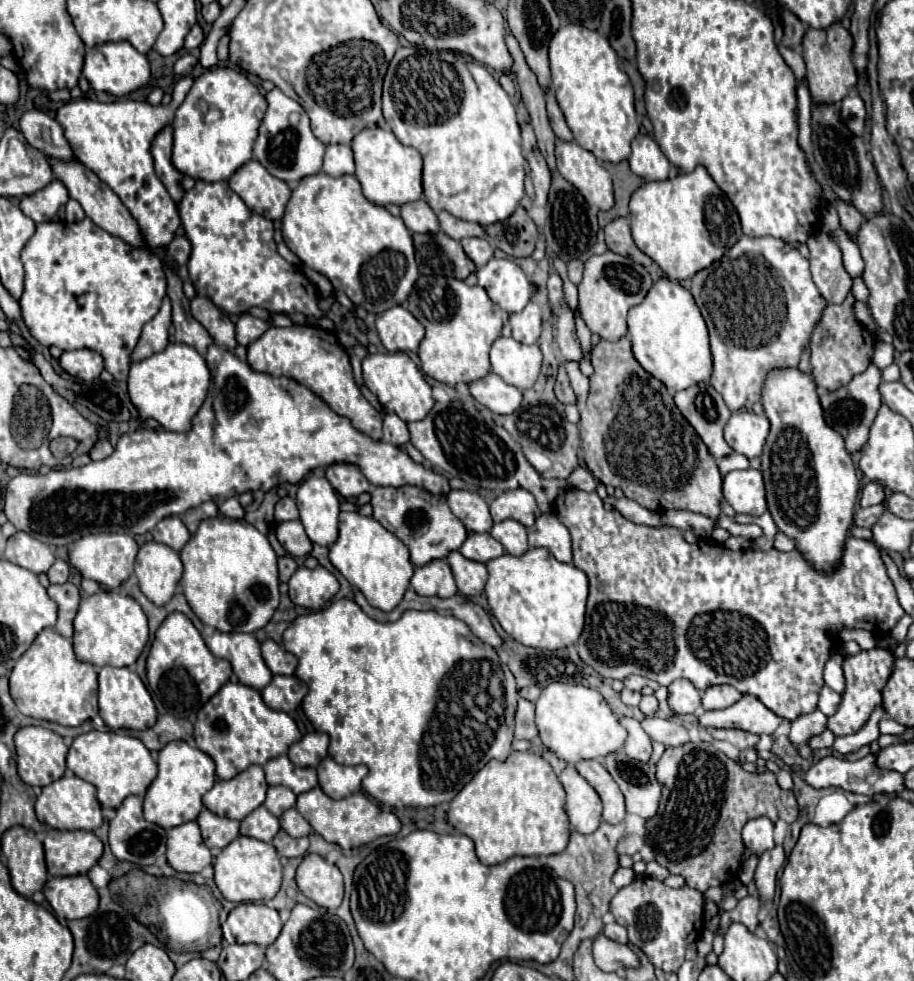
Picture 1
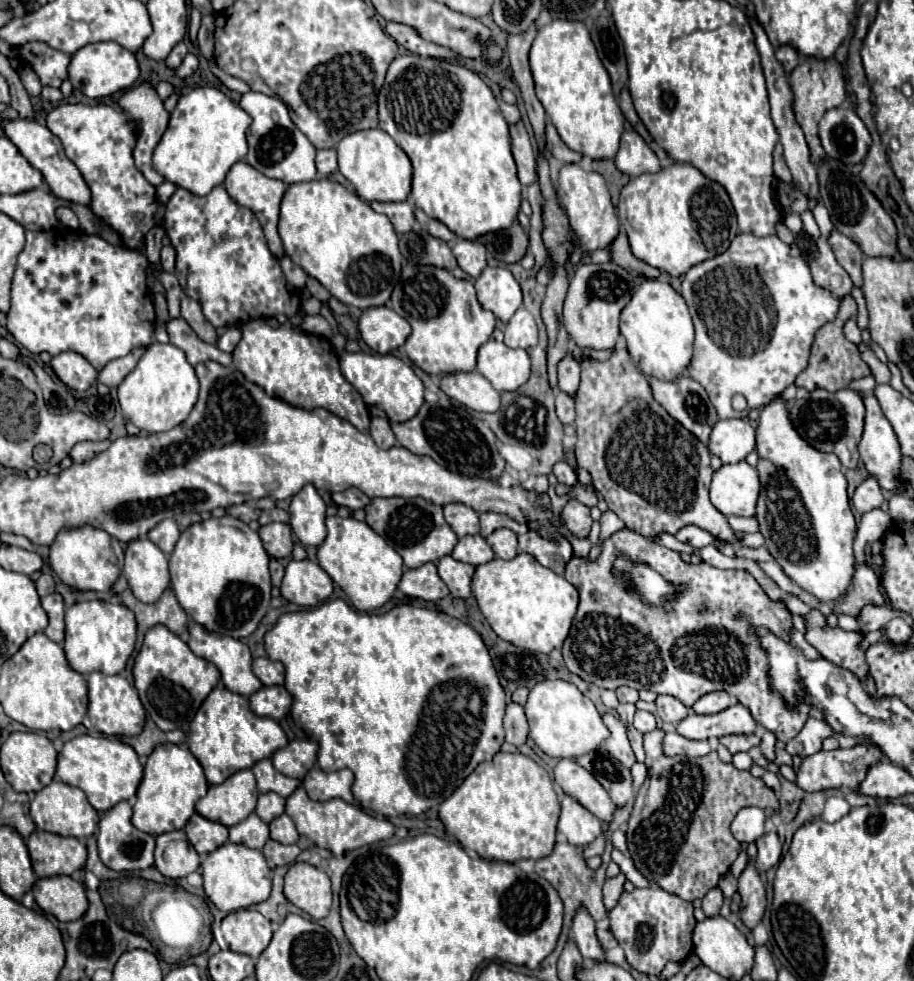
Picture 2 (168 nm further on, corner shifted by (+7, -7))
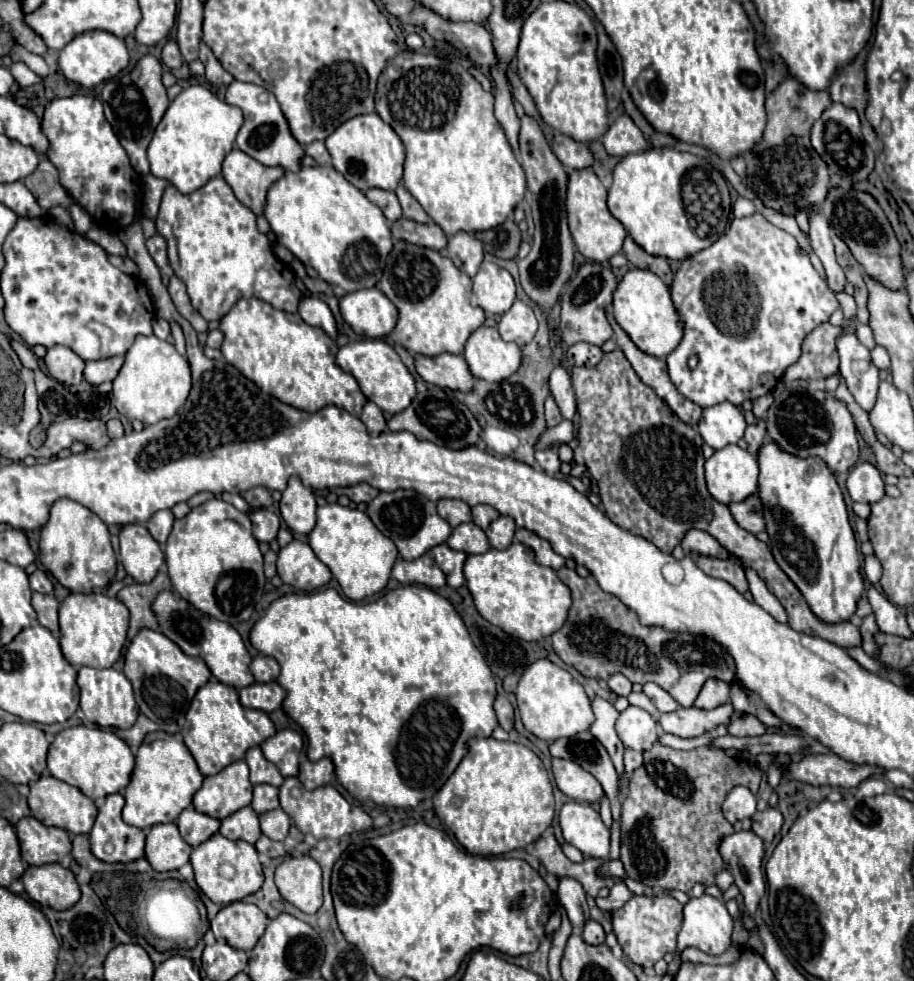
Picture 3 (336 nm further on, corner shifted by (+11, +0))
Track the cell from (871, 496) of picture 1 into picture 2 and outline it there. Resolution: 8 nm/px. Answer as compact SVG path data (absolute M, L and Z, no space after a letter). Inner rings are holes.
M866 478L854 492L854 498L852 498L852 504L854 508L864 514L864 512L870 512L874 508L880 508L880 504L884 502L884 496L882 496L882 488L880 484L876 482L876 478Z

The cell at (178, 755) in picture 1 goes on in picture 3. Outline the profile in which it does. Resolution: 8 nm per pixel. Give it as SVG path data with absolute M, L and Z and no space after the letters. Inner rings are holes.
M150 733L136 753L136 767L130 785L126 787L122 817L128 825L140 829L148 829L158 823L174 823L176 817L192 803L192 797L202 787L202 781L204 775L182 741L176 741L168 733Z

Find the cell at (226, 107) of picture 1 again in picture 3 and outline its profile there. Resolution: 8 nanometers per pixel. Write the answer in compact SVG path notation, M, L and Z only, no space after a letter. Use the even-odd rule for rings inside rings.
M190 85L170 103L148 147L152 175L170 181L180 193L192 193L220 175L224 157L232 151L244 117L238 107L220 101L210 89Z

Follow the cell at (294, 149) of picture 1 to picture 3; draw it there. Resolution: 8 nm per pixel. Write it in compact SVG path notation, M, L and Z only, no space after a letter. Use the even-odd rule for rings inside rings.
M232 81L226 91L226 101L230 105L236 105L244 113L244 125L238 131L236 145L250 157L254 157L258 163L266 167L282 167L286 171L300 171L302 169L302 159L304 159L304 147L296 141L296 137L290 131L290 125L280 109L280 103L276 101L274 93L268 91L266 87L252 85L252 83L242 83L242 81Z

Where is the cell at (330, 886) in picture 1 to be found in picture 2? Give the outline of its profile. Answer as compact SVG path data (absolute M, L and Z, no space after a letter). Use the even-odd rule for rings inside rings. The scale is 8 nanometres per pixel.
M296 862L284 876L284 896L312 918L326 918L332 906L330 878L312 864Z

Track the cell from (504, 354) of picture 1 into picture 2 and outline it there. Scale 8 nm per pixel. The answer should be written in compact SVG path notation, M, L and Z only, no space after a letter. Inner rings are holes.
M490 338L478 348L476 370L498 390L514 392L530 376L530 358L522 348L508 348Z

